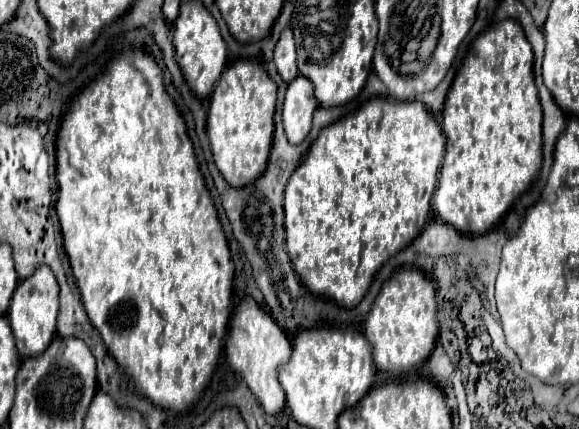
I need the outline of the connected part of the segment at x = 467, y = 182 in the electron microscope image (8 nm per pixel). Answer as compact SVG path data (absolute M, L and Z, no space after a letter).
M506 19L494 24L472 43L472 47L478 49L478 59L464 65L444 103L442 131L446 137L446 153L432 203L438 217L458 233L486 235L500 223L510 205L534 185L542 169L542 107L532 75L532 47L518 21Z

